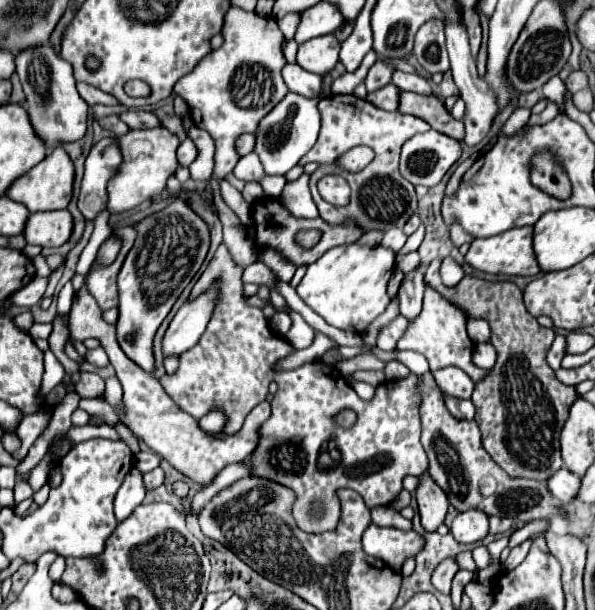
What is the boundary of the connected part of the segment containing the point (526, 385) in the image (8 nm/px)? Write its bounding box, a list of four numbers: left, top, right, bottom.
[425,260,577,480]

